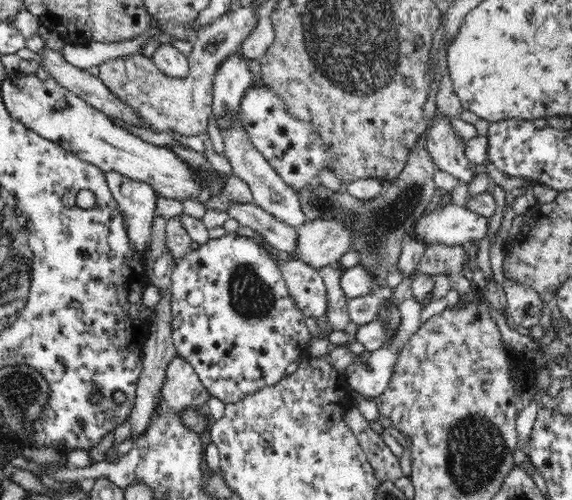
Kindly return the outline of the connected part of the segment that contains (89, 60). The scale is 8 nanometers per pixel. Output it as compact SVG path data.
M152 26L146 34L126 40L126 42L110 42L102 44L100 42L88 42L84 44L69 45L62 49L61 54L72 66L81 70L89 70L93 66L99 66L108 60L120 59L123 56L140 54L140 47L153 36L159 34L158 27Z

